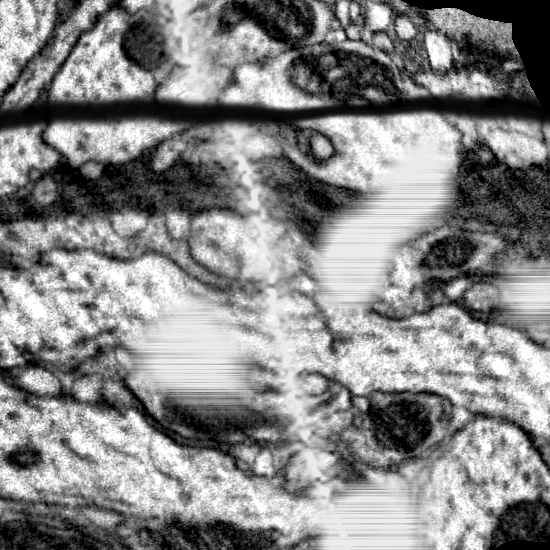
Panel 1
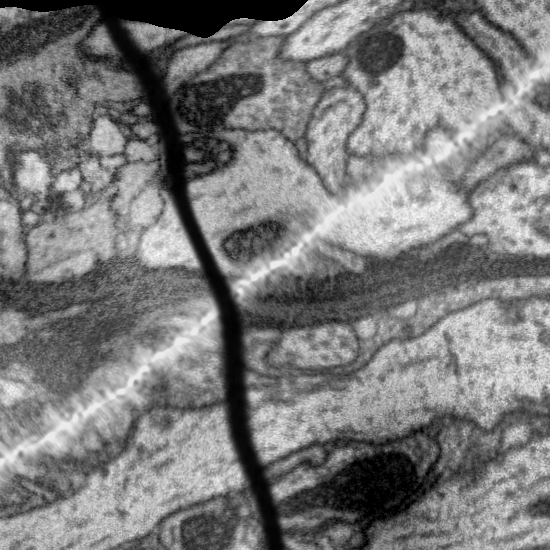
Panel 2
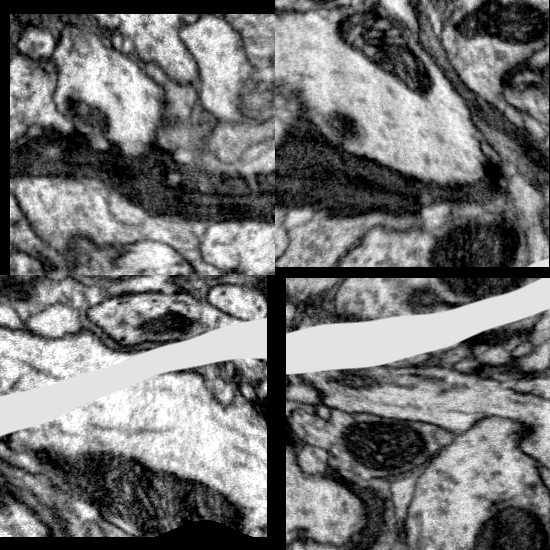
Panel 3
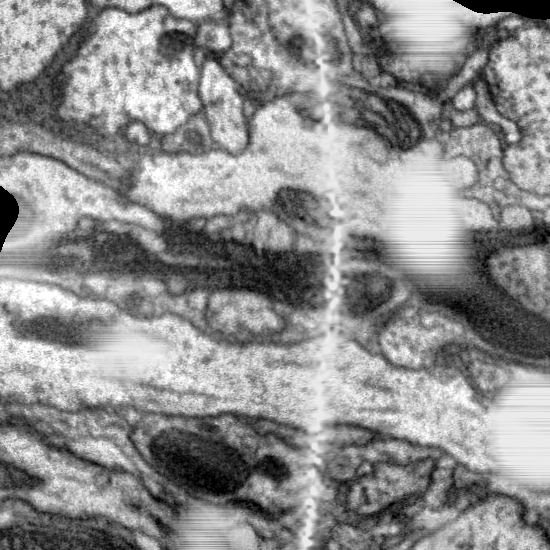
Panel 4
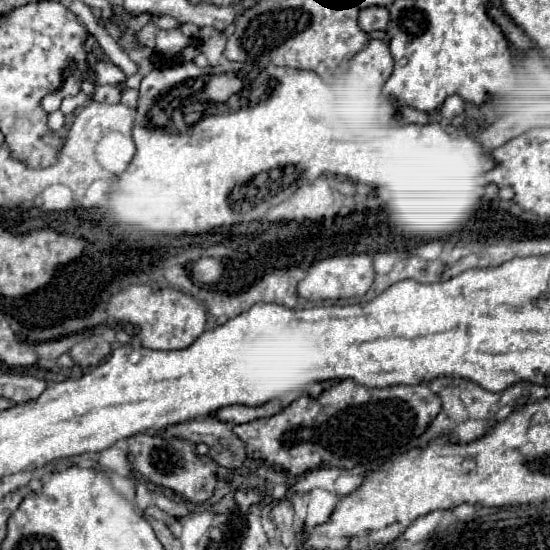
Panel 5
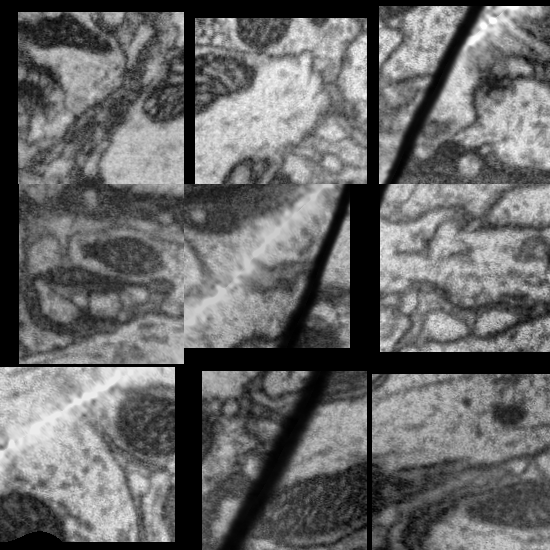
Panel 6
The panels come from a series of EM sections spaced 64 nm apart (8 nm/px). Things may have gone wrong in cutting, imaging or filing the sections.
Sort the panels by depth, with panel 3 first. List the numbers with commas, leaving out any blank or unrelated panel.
3, 6, 1, 2, 5, 4

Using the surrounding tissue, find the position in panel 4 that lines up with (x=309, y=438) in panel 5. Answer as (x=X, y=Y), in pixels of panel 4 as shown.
(x=260, y=471)

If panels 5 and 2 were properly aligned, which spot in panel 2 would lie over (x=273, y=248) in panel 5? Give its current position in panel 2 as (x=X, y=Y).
(x=250, y=302)

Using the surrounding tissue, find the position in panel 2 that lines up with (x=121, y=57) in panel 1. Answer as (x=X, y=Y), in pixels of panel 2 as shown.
(x=403, y=57)

